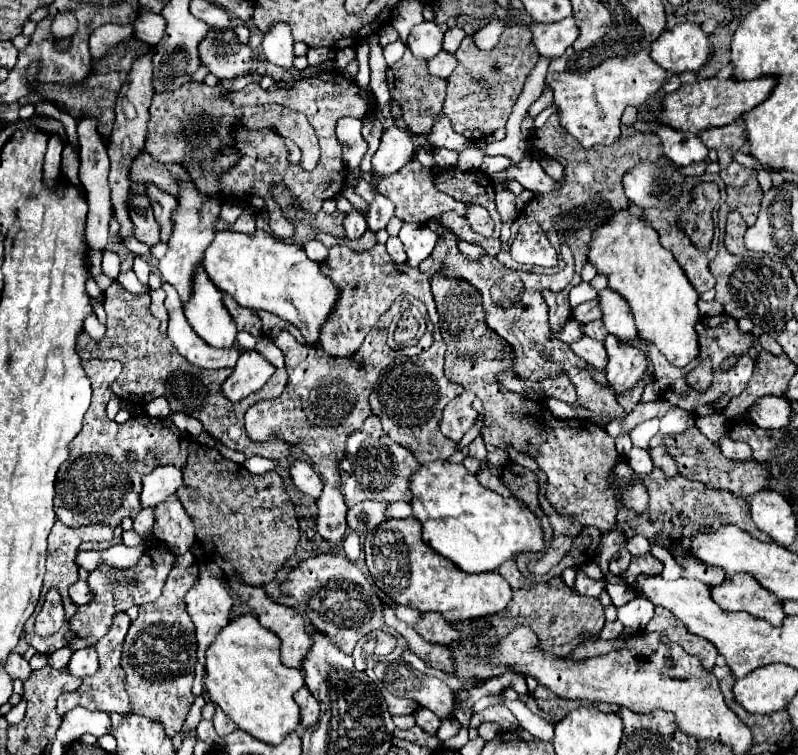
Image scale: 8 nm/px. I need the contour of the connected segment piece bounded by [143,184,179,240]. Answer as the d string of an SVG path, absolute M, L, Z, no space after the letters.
M143 184L145 186L145 196L149 196L151 208L155 212L155 220L161 226L161 240L169 240L171 236L171 212L175 212L175 196L163 192L161 188L155 188L155 184Z

